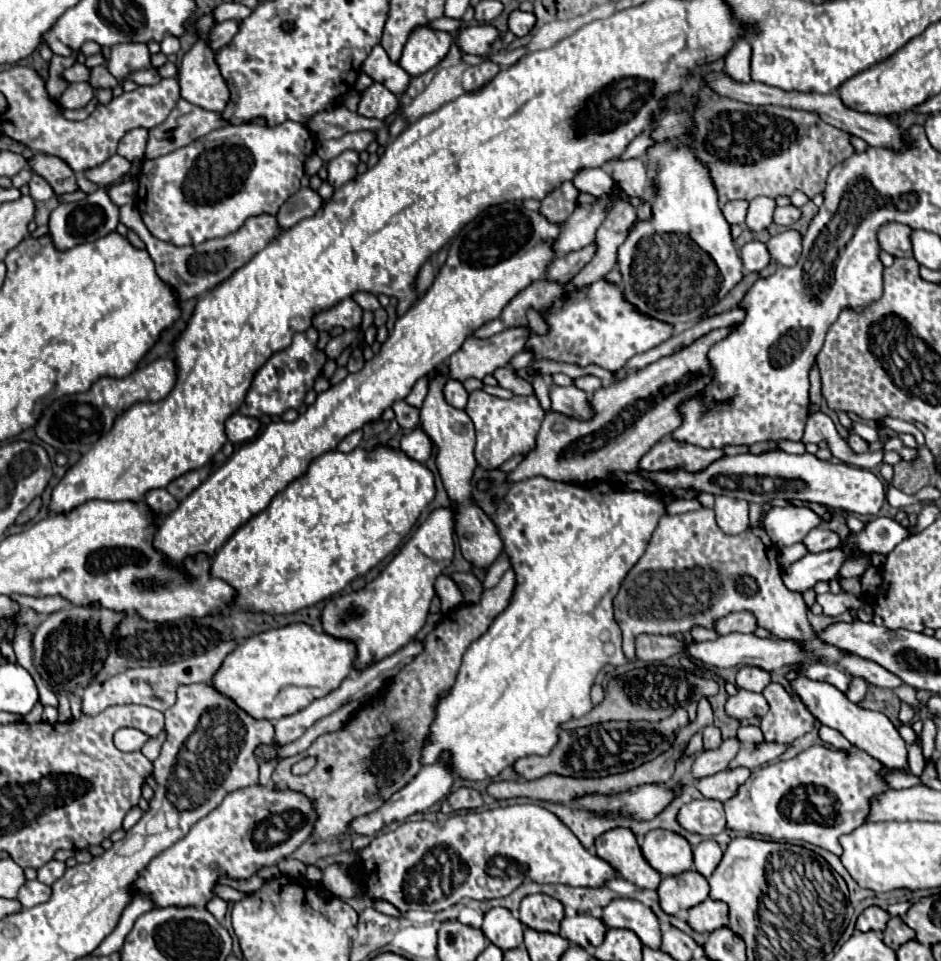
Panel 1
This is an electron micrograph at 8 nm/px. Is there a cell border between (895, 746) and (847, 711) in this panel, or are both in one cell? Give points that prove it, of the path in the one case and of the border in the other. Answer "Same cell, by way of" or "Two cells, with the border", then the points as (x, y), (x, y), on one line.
Same cell, by way of (870, 732)

